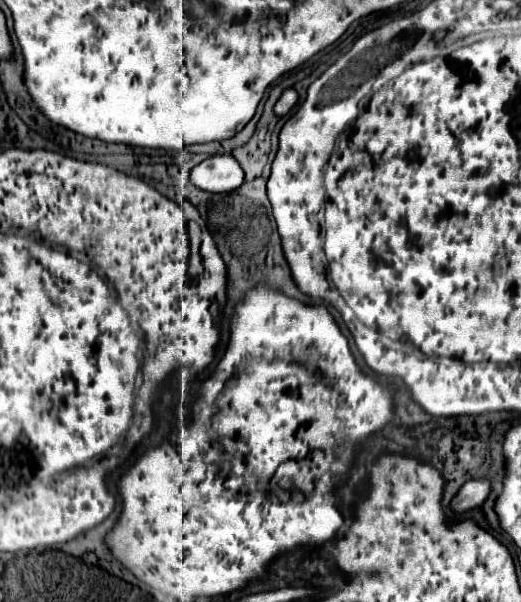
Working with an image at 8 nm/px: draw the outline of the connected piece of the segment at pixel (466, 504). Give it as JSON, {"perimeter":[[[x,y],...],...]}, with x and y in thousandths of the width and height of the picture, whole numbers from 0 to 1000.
{"perimeter":[[[929,796],[917,799],[898,799],[883,809],[883,816],[875,819],[875,826],[864,836],[864,846],[871,852],[891,852],[902,849],[910,842],[921,842],[929,836],[929,829],[937,826],[940,816],[940,802]]]}

